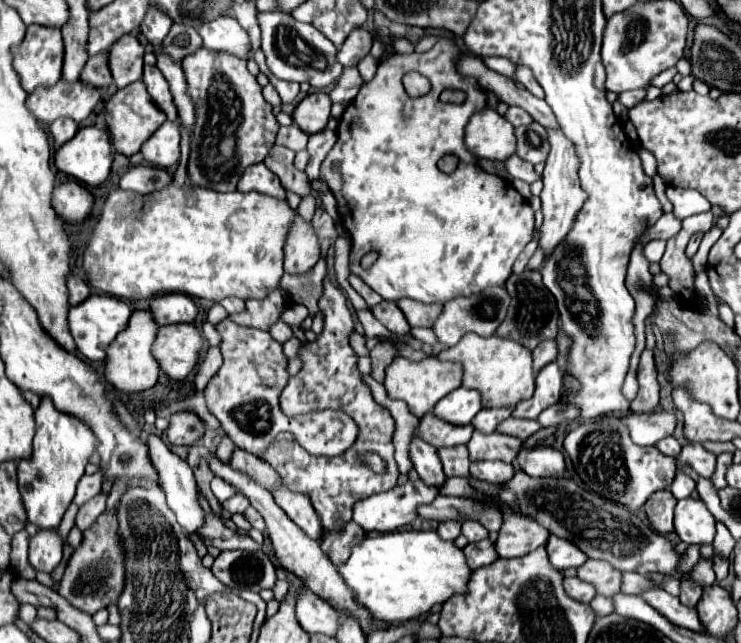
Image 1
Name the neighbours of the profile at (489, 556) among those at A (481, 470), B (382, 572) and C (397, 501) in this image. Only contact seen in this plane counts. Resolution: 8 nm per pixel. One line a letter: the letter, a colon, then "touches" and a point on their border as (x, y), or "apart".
A: apart
B: touches (466, 561)
C: apart

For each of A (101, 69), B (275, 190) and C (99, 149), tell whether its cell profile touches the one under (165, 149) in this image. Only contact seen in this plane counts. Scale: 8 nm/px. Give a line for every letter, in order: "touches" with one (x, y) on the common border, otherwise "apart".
A: apart
B: apart
C: apart

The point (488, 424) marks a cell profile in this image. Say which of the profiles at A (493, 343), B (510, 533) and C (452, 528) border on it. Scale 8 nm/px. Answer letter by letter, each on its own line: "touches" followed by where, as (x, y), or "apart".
A: touches (497, 407)
B: apart
C: apart

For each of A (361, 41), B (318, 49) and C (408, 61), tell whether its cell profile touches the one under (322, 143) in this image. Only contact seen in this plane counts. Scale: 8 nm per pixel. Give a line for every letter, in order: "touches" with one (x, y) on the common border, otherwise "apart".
A: apart
B: apart
C: touches (326, 155)

